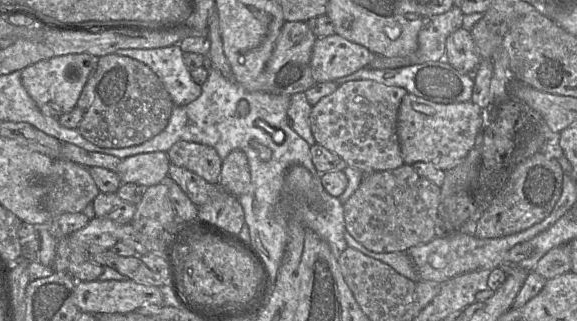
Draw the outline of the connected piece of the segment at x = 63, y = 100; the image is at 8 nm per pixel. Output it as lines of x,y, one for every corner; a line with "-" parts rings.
88,53
66,54
42,60
21,71
22,84
44,115
58,118
76,107
89,76
94,74
98,60
99,57

